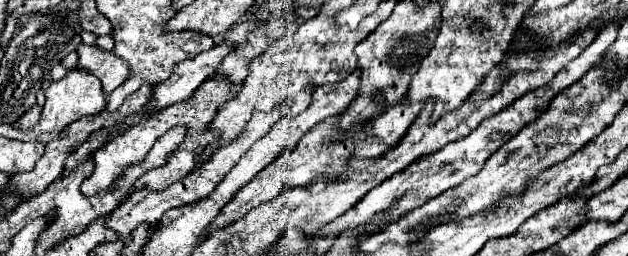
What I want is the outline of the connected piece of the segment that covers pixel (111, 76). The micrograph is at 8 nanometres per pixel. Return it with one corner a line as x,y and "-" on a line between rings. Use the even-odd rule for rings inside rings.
80,43
78,49
78,69
92,73
100,79
104,95
110,95
118,85
122,85
128,79
128,65
124,59
116,57
114,53
106,53
96,45
84,45

